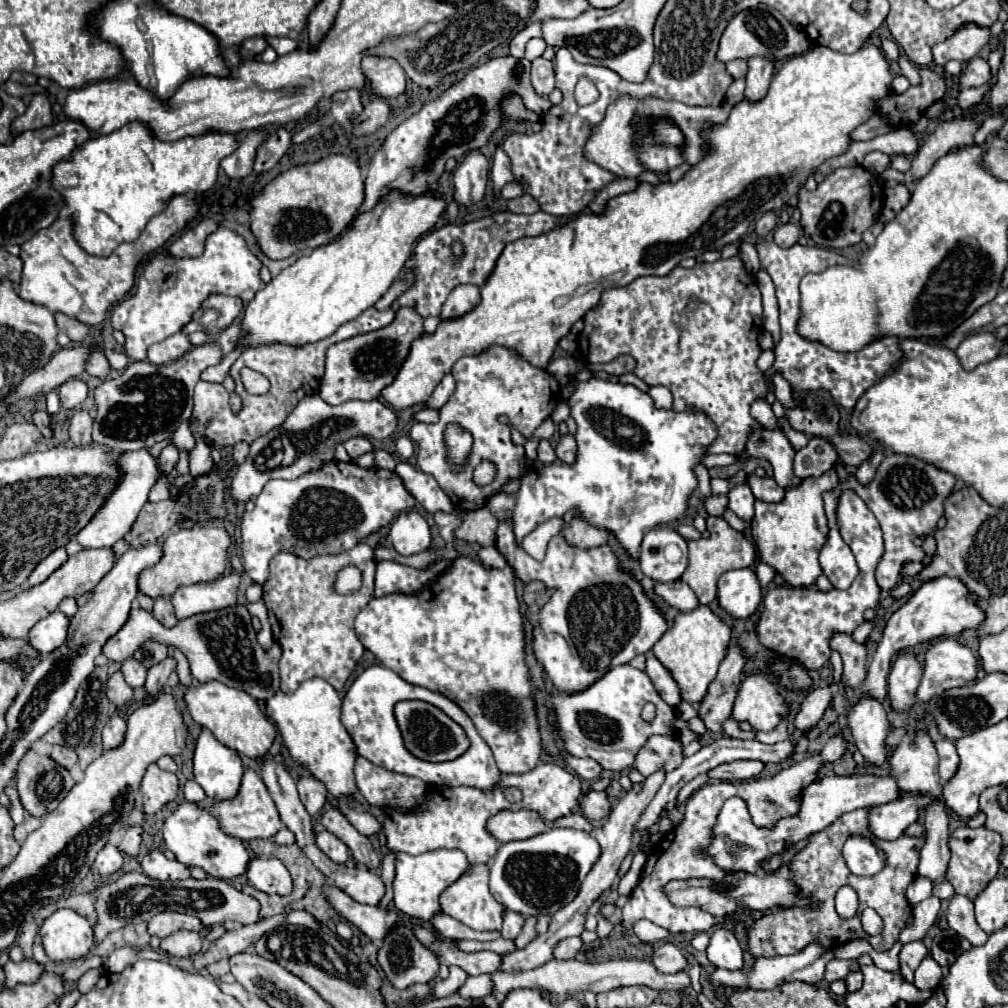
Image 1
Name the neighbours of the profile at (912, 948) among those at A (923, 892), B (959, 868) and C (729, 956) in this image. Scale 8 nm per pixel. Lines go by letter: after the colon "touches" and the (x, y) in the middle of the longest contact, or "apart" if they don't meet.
A: apart
B: apart
C: apart

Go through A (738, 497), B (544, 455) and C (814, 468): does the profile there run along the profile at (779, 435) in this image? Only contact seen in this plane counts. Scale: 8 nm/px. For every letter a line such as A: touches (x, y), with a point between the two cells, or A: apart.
A: apart
B: apart
C: touches (792, 467)

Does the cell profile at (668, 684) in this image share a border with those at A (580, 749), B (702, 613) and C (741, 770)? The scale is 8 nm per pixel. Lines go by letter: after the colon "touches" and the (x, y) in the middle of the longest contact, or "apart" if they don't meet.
A: touches (657, 691)
B: touches (669, 673)
C: apart

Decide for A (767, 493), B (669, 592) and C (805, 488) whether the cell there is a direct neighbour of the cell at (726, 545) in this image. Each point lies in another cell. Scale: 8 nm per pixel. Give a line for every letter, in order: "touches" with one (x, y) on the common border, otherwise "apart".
A: apart
B: touches (691, 589)
C: touches (754, 546)

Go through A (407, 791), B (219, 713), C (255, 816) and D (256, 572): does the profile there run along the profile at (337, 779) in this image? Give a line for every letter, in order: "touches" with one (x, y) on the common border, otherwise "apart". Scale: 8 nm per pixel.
A: touches (356, 785)
B: touches (271, 720)
C: apart
D: apart

